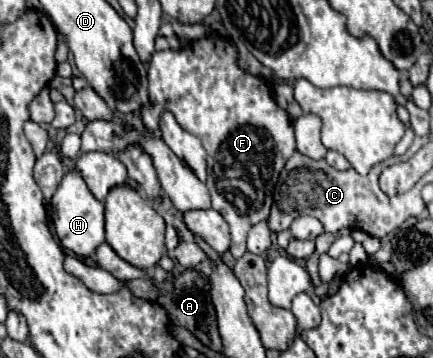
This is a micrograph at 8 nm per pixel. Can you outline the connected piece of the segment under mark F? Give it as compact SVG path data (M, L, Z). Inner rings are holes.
M206 37L196 41L196 49L190 47L180 51L156 51L148 65L148 99L150 109L142 107L140 111L146 129L158 129L158 119L162 111L168 109L170 113L174 113L180 127L202 141L202 147L208 153L206 187L212 195L212 209L220 211L220 215L226 219L232 235L230 253L234 255L234 259L240 259L246 253L246 235L250 227L260 221L268 221L270 207L274 203L272 193L276 187L276 179L284 163L296 151L294 129L288 115L274 103L272 91L262 79L238 67L234 43L220 37Z

